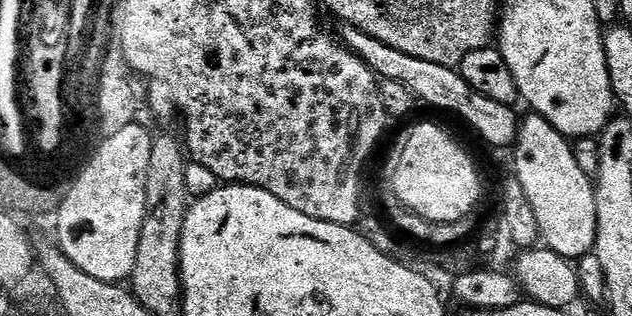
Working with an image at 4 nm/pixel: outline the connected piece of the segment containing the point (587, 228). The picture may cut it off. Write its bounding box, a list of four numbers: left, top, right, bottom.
[515,113,597,261]

